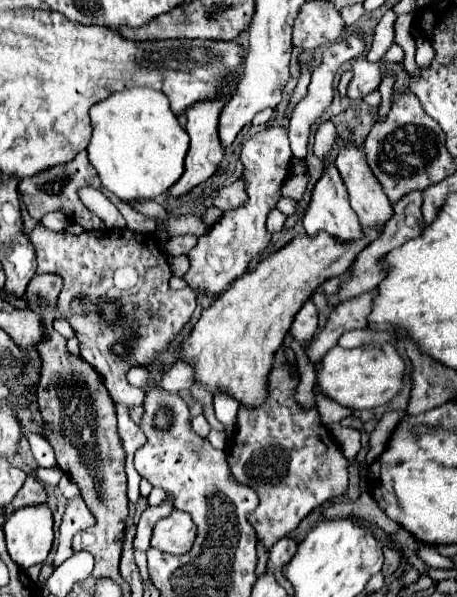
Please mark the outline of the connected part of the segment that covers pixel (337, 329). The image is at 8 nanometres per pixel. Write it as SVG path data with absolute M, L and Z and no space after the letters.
M377 291L365 293L363 297L357 297L357 301L347 301L347 305L339 305L339 309L333 309L329 315L325 327L317 333L317 339L309 343L305 349L305 357L315 365L331 347L337 345L337 339L353 329L365 329L367 327L367 313L371 311L371 301L375 299Z

